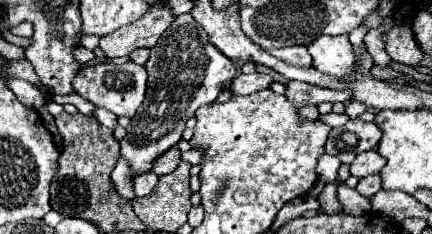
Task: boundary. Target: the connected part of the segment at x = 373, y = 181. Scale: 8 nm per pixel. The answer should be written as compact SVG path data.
M371 174L367 178L361 178L357 184L357 192L363 194L365 198L371 198L379 190L381 190L381 176L379 174Z

